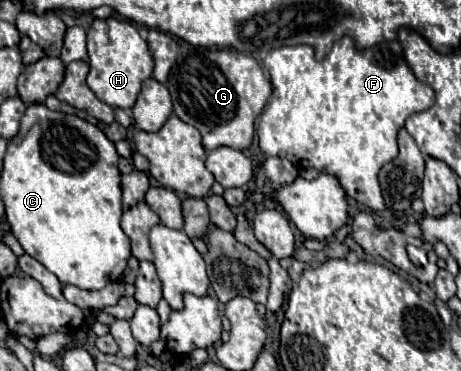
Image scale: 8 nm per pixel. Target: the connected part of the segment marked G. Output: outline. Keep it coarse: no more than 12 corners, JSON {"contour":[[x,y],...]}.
{"contour":[[232,48],[180,52],[166,88],[206,150],[246,150],[272,96]]}

